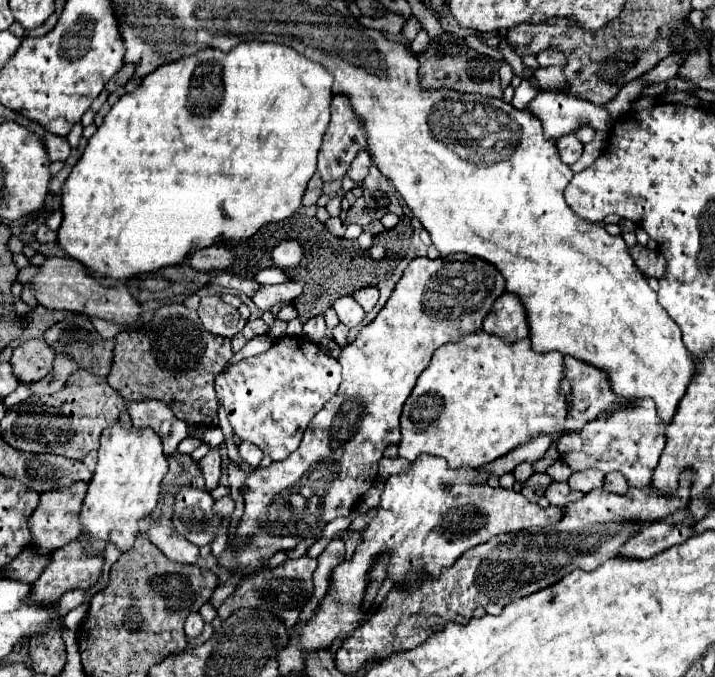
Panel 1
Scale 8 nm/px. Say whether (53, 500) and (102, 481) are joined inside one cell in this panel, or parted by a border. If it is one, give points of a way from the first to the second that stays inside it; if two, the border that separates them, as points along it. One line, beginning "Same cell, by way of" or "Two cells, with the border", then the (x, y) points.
Two cells, with the border (81, 539), (82, 526), (80, 523), (79, 516), (86, 491), (88, 490), (87, 484)

